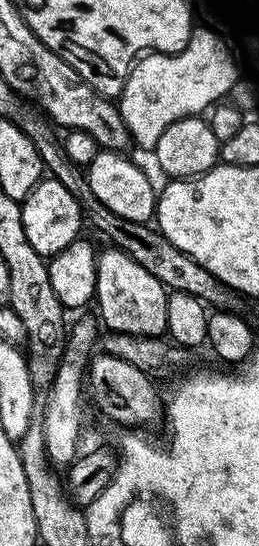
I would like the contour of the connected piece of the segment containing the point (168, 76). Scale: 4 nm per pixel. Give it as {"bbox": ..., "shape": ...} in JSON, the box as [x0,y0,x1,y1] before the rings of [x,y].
{"bbox":[118,32,238,150],"shape":[[[193,32],[186,47],[177,53],[149,53],[141,56],[129,68],[128,78],[124,80],[124,86],[120,89],[118,108],[120,118],[124,120],[124,126],[128,129],[129,138],[140,149],[155,150],[158,139],[170,123],[181,121],[187,117],[203,114],[209,107],[223,102],[228,93],[234,87],[238,79],[238,73],[228,66],[228,57],[220,46],[220,41],[212,33]]]}

